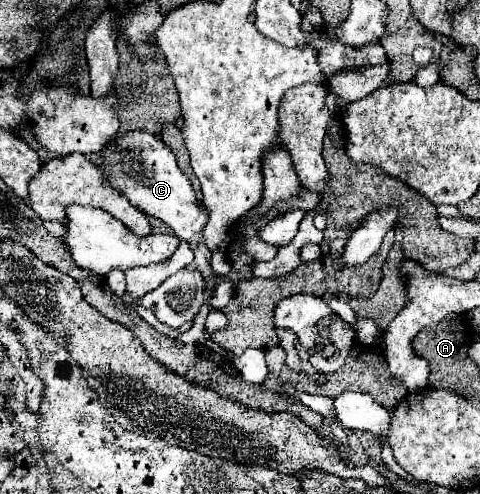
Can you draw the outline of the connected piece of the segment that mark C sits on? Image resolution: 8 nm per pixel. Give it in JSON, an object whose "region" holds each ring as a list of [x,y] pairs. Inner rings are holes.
{"region":[[[145,130],[125,132],[121,138],[115,136],[109,142],[99,162],[105,164],[105,176],[109,178],[109,182],[113,182],[113,186],[117,186],[117,190],[121,190],[135,208],[163,220],[167,226],[171,226],[171,230],[179,238],[187,240],[193,246],[195,252],[193,264],[203,274],[209,296],[213,298],[213,290],[217,288],[221,276],[215,274],[215,270],[211,268],[211,252],[203,244],[203,236],[201,236],[209,220],[209,210],[205,210],[205,206],[195,198],[195,190],[191,182],[179,170],[171,150],[163,144],[163,140]]]}

